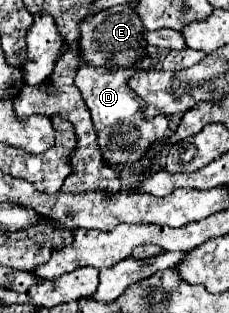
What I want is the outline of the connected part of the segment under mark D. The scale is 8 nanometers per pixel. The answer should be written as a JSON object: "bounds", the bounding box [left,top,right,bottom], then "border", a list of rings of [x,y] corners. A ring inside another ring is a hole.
{"bounds":[75,64,167,170],"border":[[[79,64],[79,70],[77,70],[77,76],[75,76],[75,86],[81,90],[83,94],[83,100],[91,112],[91,118],[93,118],[93,126],[95,126],[95,132],[97,132],[97,142],[99,142],[99,148],[103,152],[103,160],[107,162],[107,166],[111,166],[113,170],[123,170],[123,168],[131,168],[135,166],[143,156],[145,152],[151,148],[151,144],[159,138],[165,136],[165,130],[167,130],[167,116],[155,116],[151,120],[145,120],[143,118],[143,104],[141,100],[135,96],[135,92],[125,84],[127,76],[135,70],[133,68],[127,68],[127,70],[115,70],[115,72],[105,72],[105,70],[95,70],[93,66],[87,66],[87,64]]]}

